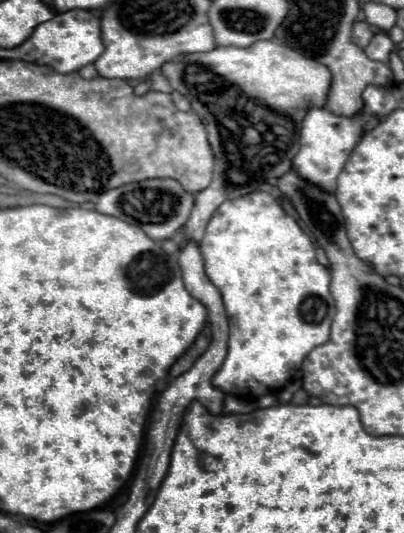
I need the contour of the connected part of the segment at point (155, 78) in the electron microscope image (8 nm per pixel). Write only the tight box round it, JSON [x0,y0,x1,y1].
[150,72,172,92]

